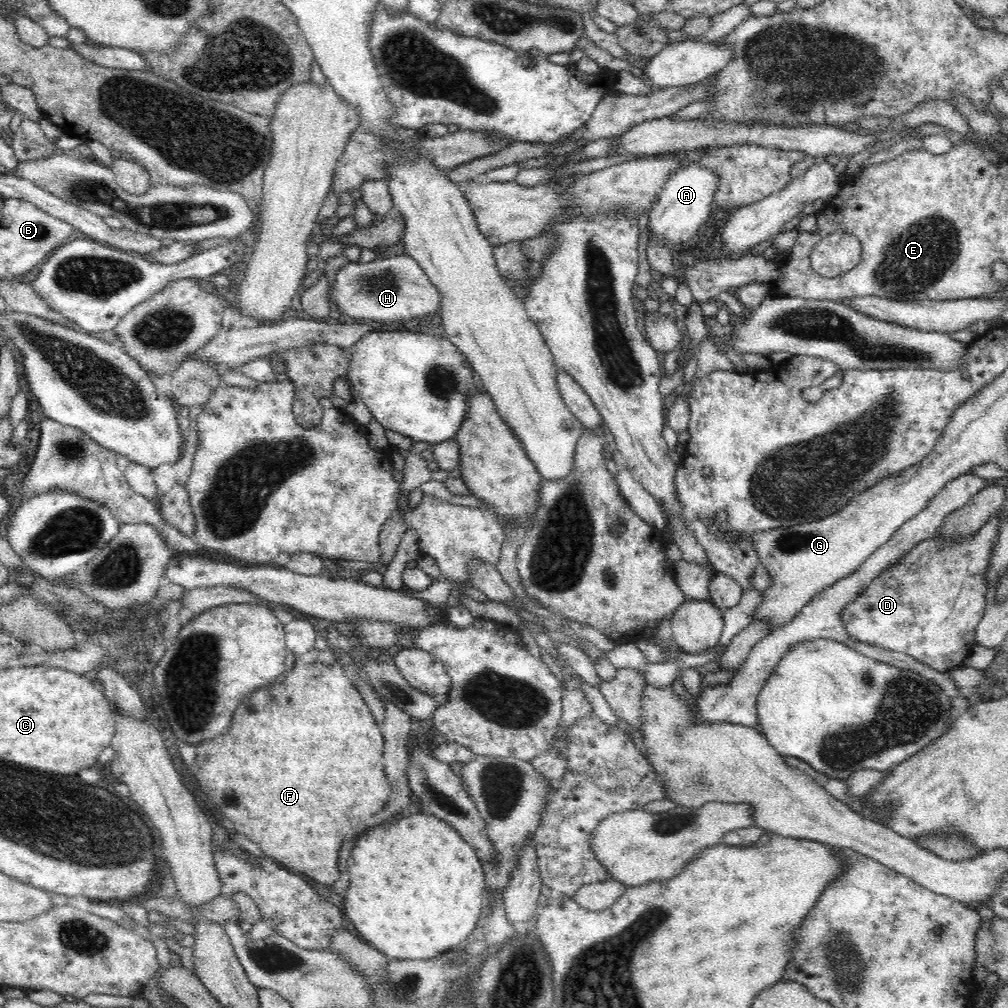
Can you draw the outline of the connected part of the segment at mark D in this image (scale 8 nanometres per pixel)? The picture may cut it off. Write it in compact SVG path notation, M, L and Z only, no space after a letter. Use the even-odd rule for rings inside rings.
M996 512L972 538L958 544L952 544L939 535L918 542L902 560L896 560L894 566L878 574L874 582L866 586L864 593L844 608L842 621L848 635L854 641L870 646L903 652L940 673L948 673L962 666L963 660L977 645L976 628L986 612L986 593L989 586L985 570L997 539L998 525L999 513Z

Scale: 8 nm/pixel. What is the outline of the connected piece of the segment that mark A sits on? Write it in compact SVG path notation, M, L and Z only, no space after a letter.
M698 165L678 169L672 175L658 201L649 210L647 224L649 241L668 244L671 250L678 243L688 244L690 237L700 230L700 226L708 223L714 194L718 190L718 177L710 169Z

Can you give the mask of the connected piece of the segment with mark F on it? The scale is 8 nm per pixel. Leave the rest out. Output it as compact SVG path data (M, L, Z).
M315 648L296 658L294 668L288 672L286 680L275 685L262 687L246 696L238 705L236 712L233 714L230 728L228 732L212 738L212 740L204 740L195 744L196 762L194 769L190 772L194 773L198 779L198 784L202 791L212 800L221 814L226 814L224 821L230 820L230 830L234 828L236 832L248 836L253 850L260 855L273 858L278 862L279 866L286 867L294 874L304 874L316 883L324 885L333 885L340 880L340 872L338 872L338 854L344 846L344 840L350 836L350 832L360 826L360 822L372 818L376 812L380 812L384 808L384 804L388 802L388 779L386 779L386 771L384 771L384 760L382 760L382 750L384 750L384 736L382 730L378 728L376 720L370 708L366 705L362 694L358 688L346 677L342 666L337 658L332 654L330 648L318 651Z

